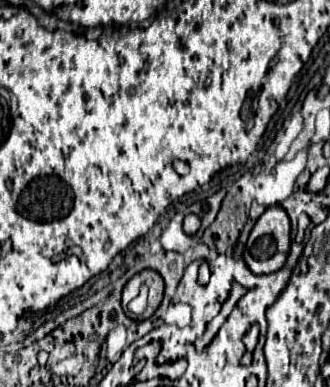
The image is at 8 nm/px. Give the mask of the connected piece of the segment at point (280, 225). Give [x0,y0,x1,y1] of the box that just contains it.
[243,206,291,274]

